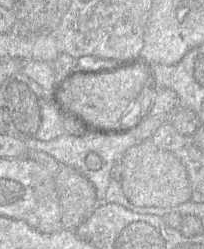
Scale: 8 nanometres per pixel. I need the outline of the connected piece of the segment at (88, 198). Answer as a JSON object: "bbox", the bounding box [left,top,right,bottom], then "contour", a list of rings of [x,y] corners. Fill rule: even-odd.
{"bbox":[53,165,97,230],"contour":[[[61,165],[53,175],[60,198],[63,229],[75,230],[97,207],[96,188],[81,172],[69,165]]]}

